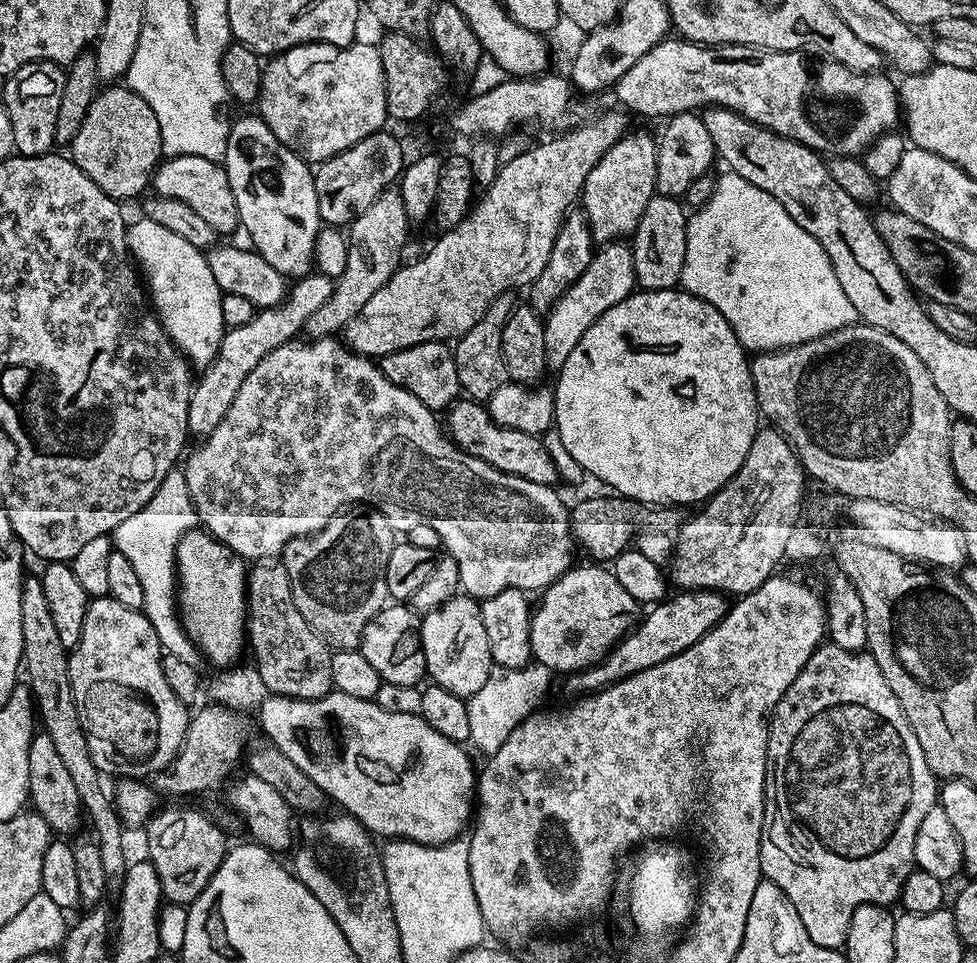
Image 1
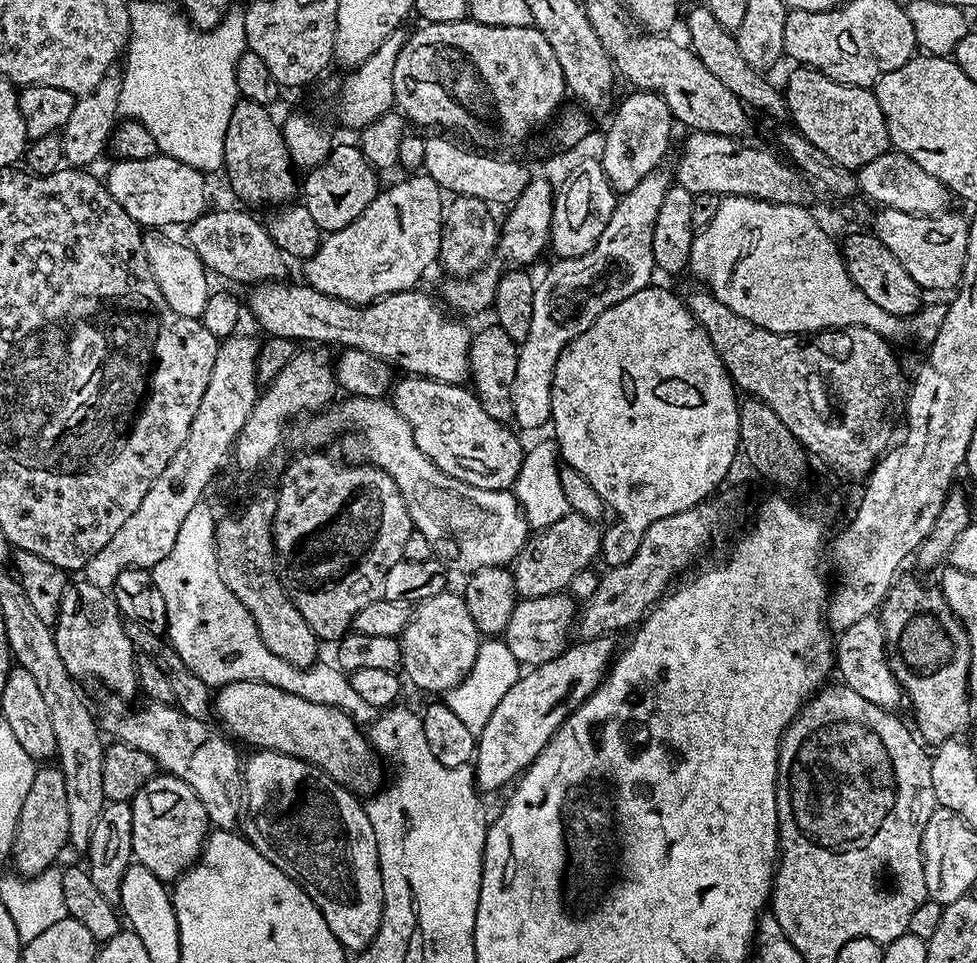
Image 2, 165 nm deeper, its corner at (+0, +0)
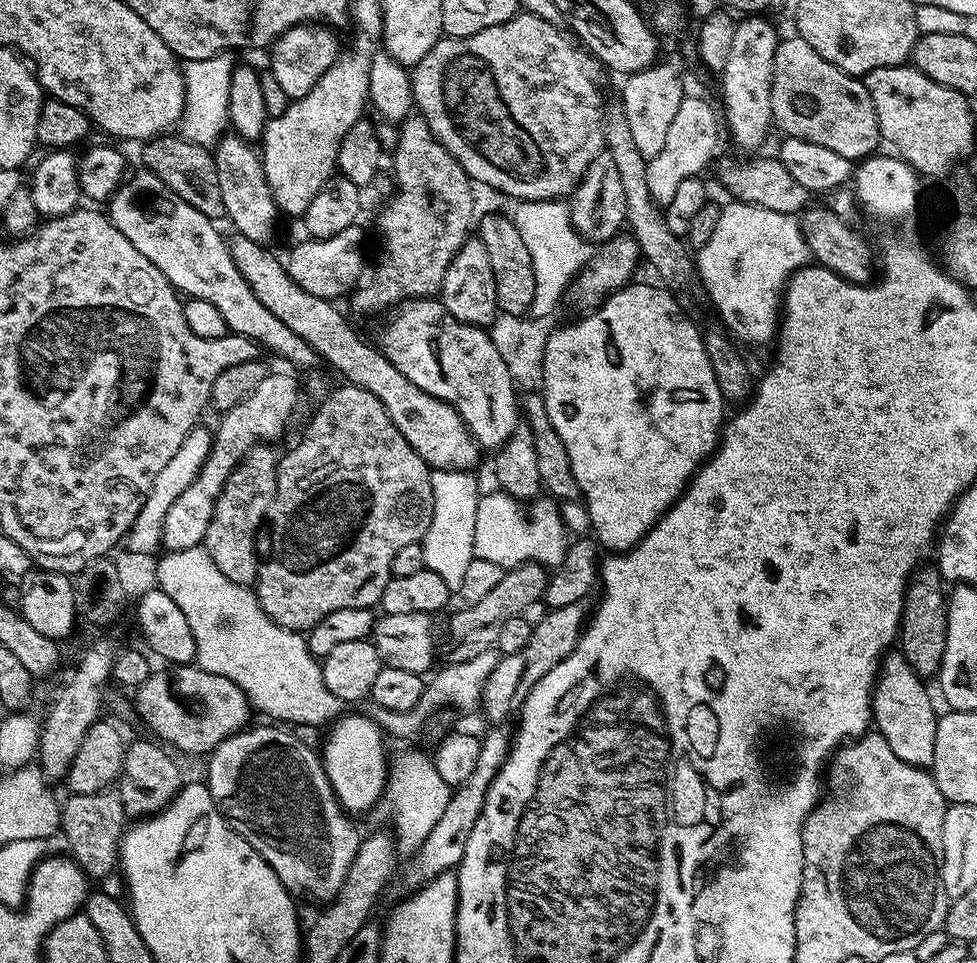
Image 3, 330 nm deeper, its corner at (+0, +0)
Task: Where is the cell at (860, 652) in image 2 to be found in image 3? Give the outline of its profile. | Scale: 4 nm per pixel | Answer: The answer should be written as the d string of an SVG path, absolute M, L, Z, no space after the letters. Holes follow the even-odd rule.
M892 650L881 659L880 671L876 677L876 687L872 690L872 719L875 731L906 762L915 768L931 769L934 762L934 738L938 711L932 705L925 681L906 662L898 650Z

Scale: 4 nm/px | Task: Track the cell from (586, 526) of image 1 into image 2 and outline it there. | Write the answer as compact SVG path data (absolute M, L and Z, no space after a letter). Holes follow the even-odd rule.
M569 511L553 525L529 535L516 556L510 571L517 597L529 600L563 593L564 588L579 572L584 572L600 556L601 529L573 511Z

